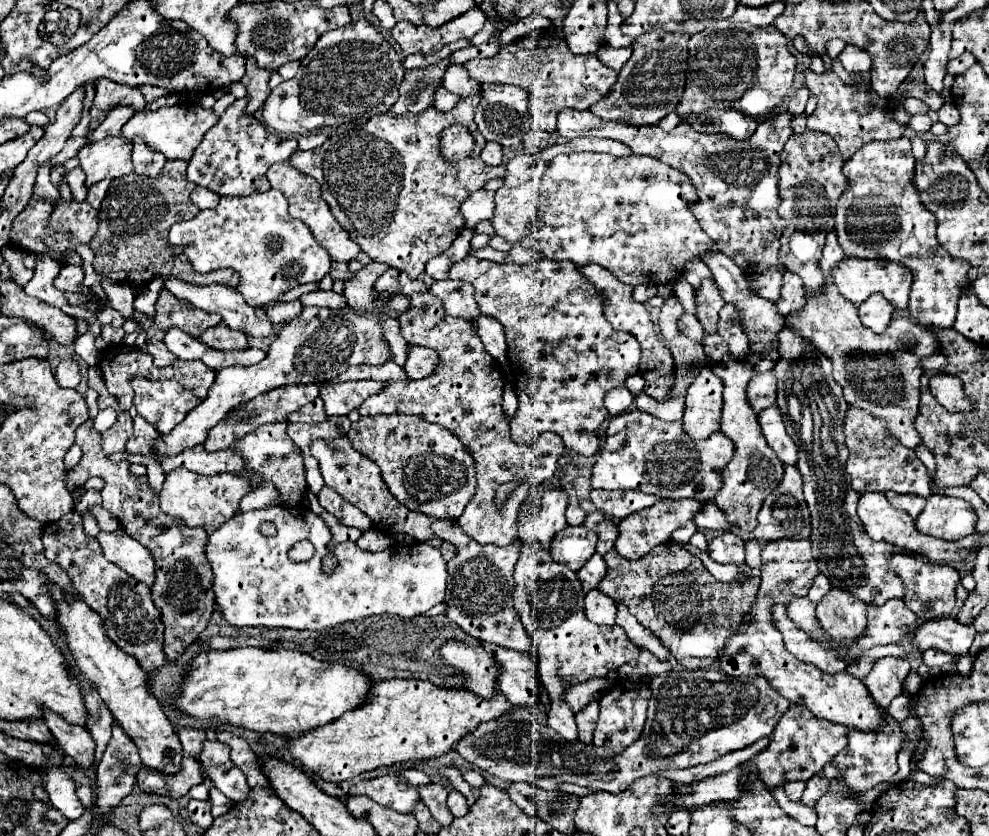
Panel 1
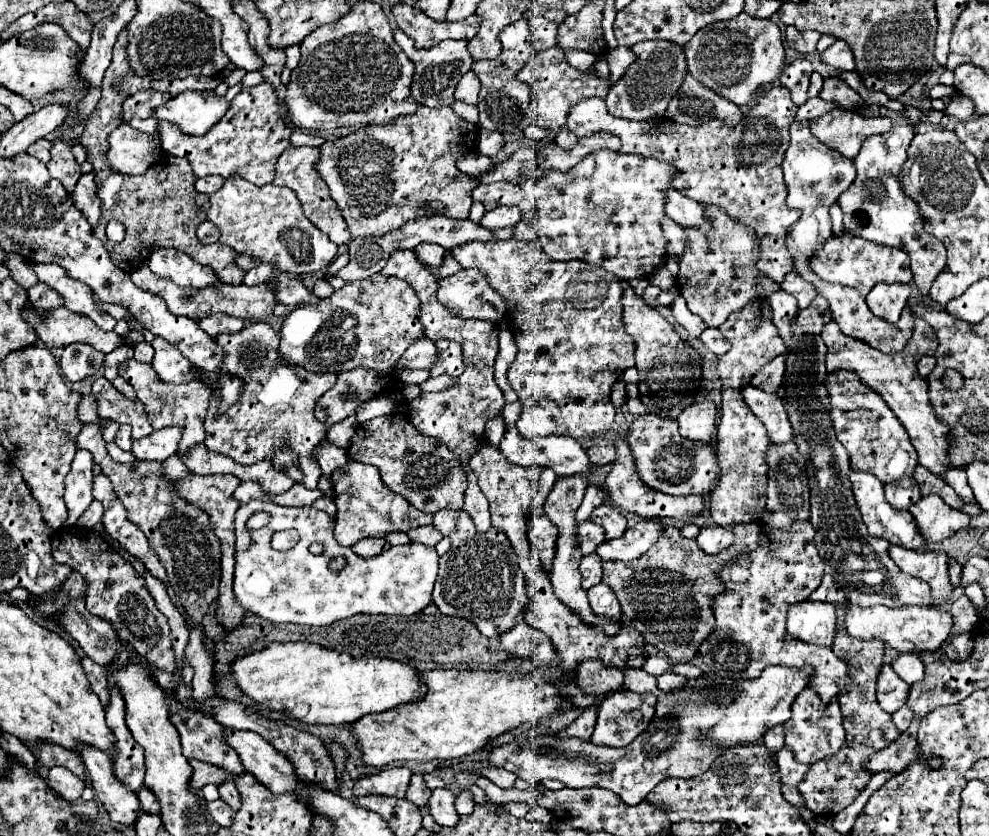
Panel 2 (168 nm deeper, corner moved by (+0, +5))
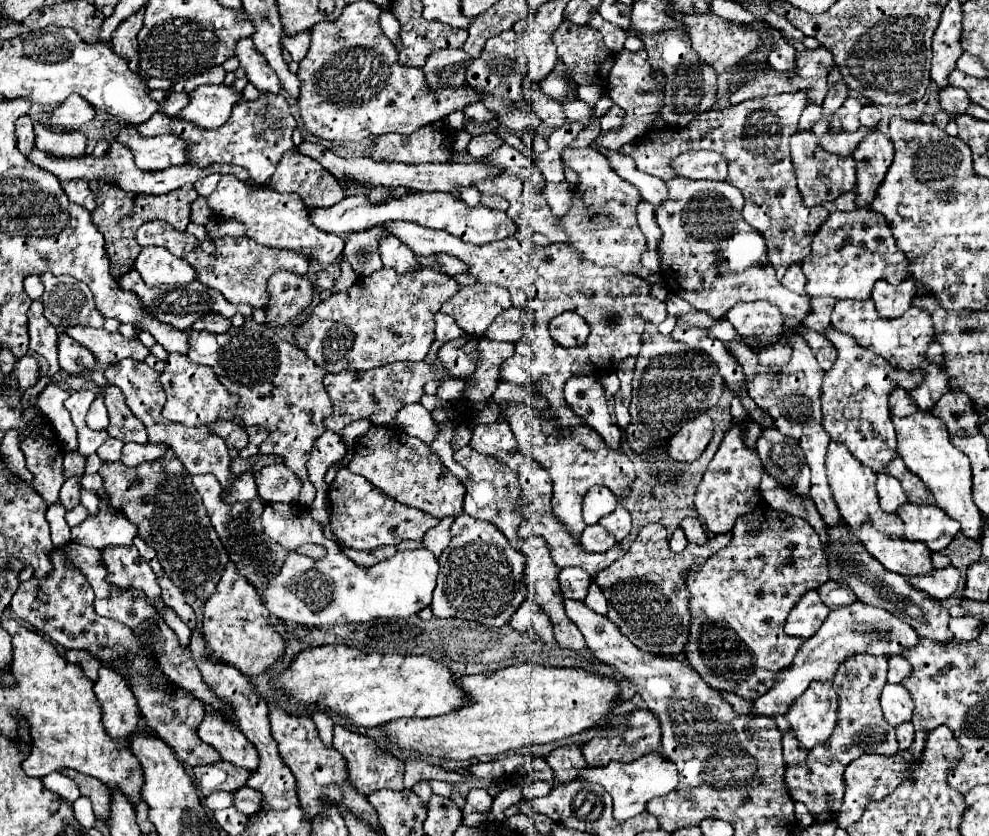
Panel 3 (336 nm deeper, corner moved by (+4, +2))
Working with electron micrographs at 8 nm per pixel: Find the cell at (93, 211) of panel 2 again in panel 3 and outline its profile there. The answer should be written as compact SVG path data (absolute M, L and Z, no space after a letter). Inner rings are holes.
M67 182L63 190L67 192L71 202L87 208L89 212L95 210L95 196L91 194L91 188L87 182Z

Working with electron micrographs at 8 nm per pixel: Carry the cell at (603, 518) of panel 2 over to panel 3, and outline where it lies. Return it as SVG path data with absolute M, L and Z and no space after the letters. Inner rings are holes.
M617 506L611 514L603 516L599 520L599 524L607 532L611 532L617 540L623 540L629 534L629 530L631 530L631 516L629 516L629 512L623 506Z

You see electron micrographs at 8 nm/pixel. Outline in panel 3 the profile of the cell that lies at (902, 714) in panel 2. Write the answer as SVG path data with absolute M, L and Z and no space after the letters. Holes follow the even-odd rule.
M905 722L905 724L899 724L897 728L897 742L899 742L899 748L901 750L907 750L913 742L913 724L911 722Z

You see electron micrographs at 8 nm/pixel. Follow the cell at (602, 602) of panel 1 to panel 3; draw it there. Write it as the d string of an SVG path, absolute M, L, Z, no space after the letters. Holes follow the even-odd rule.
M595 582L589 586L589 594L585 598L585 604L597 614L607 614L607 600Z

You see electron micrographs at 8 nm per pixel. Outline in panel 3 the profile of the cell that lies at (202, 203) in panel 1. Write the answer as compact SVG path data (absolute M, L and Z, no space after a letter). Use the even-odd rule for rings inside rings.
M209 174L207 178L201 178L199 182L195 182L195 190L197 190L201 196L209 196L209 194L217 188L219 180L221 180L221 174Z

